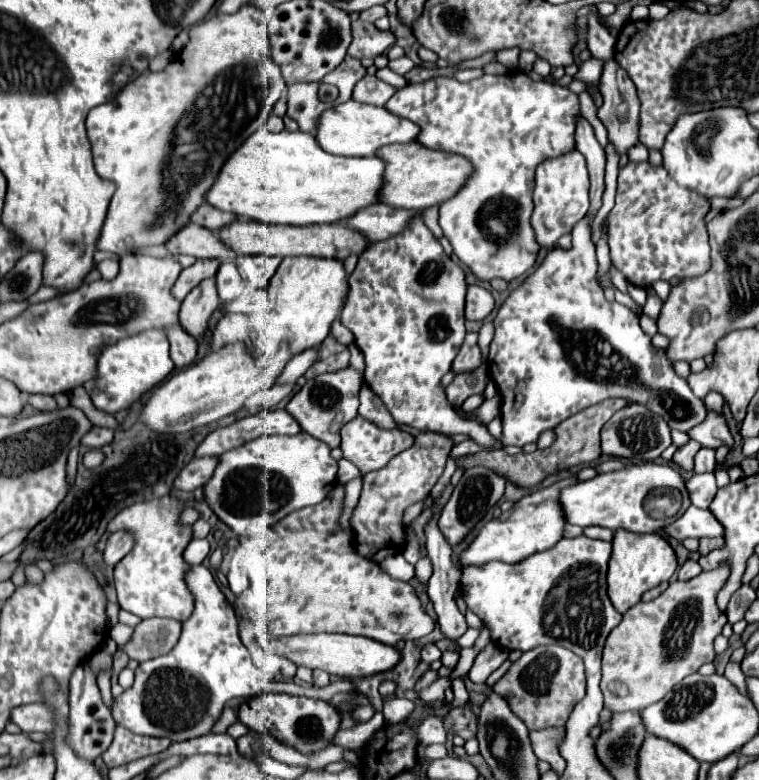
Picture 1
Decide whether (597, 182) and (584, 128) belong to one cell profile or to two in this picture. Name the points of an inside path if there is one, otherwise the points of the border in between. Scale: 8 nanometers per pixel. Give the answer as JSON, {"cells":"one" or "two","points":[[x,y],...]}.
{"cells":"one","points":[[596,155]]}

